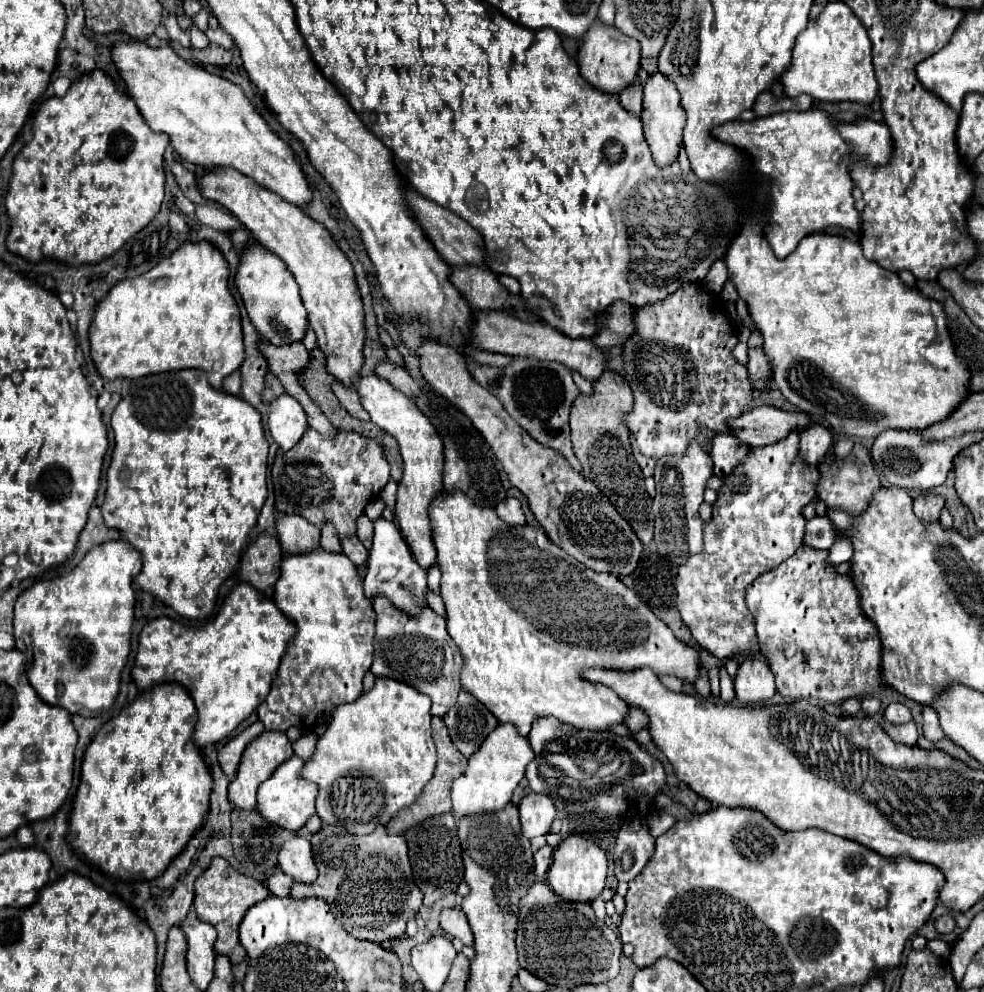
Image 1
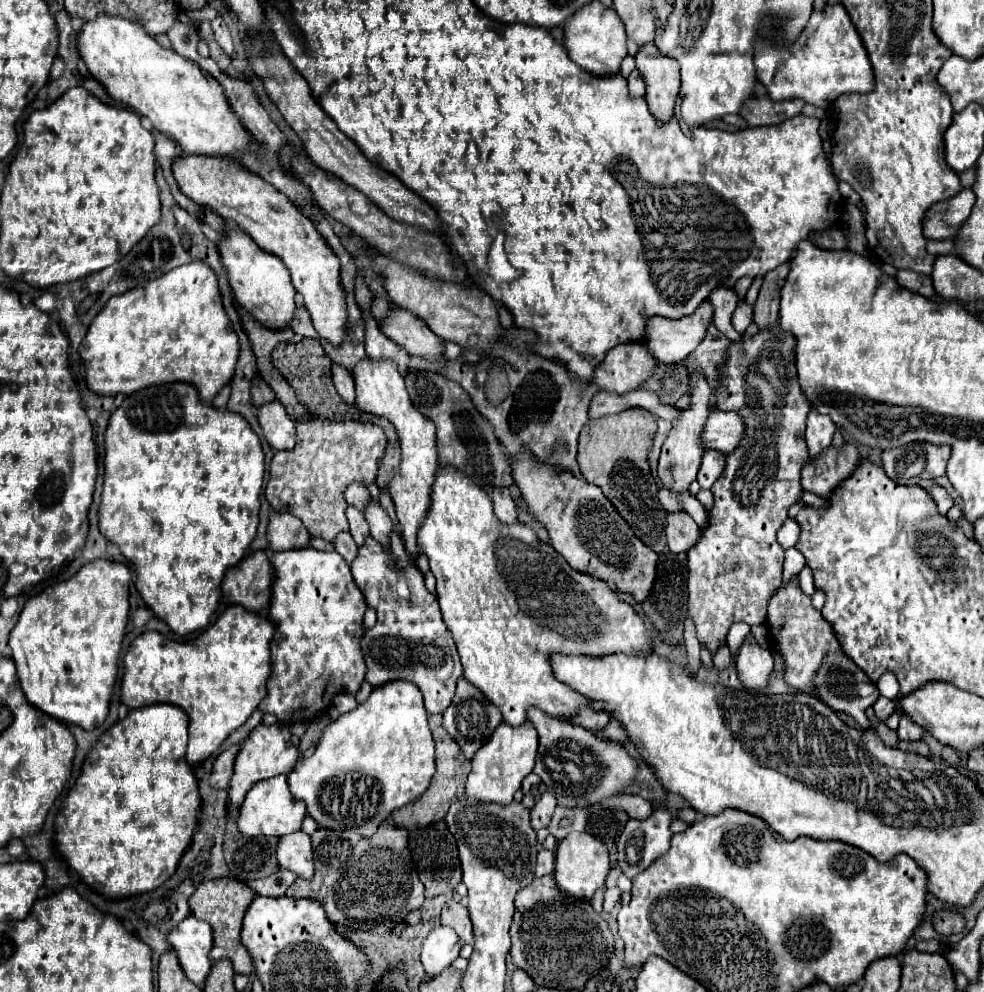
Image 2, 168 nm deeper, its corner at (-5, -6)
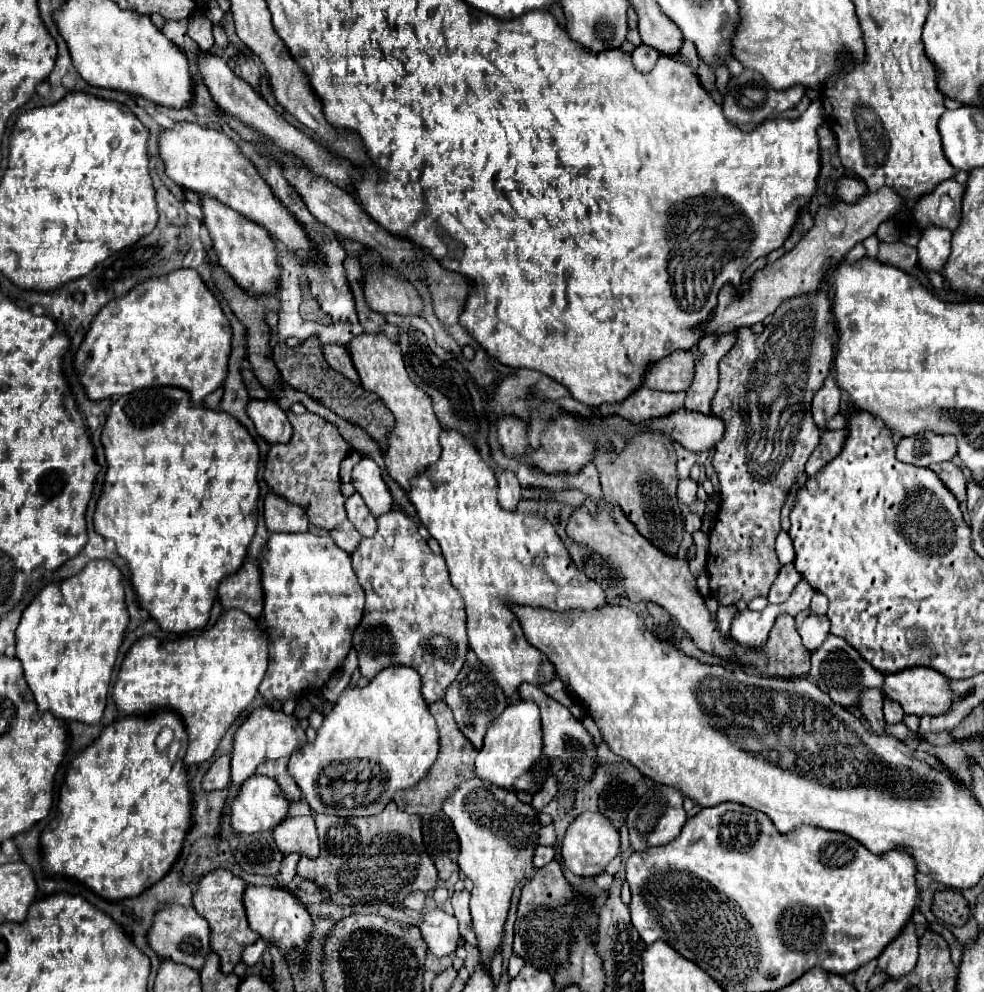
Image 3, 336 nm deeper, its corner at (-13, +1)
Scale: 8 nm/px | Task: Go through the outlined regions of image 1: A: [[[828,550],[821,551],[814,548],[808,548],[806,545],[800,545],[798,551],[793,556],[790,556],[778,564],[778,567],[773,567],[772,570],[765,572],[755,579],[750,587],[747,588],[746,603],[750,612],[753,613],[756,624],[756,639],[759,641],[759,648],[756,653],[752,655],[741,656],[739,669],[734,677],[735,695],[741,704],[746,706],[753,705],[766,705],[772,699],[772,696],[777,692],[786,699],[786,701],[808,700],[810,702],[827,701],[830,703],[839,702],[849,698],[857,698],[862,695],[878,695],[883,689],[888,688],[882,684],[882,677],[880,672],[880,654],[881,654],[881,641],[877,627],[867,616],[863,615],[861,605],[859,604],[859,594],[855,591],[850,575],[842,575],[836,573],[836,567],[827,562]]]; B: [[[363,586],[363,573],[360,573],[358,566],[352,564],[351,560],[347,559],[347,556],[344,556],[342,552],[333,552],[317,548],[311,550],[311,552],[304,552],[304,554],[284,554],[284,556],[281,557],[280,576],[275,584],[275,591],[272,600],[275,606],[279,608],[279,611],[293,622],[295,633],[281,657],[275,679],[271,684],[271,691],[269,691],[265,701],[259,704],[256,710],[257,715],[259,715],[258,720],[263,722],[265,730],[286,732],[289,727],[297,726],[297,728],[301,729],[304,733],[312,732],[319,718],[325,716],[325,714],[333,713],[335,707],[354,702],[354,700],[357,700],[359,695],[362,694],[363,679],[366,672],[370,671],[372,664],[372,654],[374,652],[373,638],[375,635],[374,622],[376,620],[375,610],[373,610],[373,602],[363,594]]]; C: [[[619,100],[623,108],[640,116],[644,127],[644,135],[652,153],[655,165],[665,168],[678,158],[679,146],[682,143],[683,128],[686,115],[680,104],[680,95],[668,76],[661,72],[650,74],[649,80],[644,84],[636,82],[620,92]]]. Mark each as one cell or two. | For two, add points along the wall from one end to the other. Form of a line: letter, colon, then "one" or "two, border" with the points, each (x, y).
A: two, border (757, 651), (773, 675), (776, 691)
B: one
C: two, border (642, 84), (643, 95), (640, 115)

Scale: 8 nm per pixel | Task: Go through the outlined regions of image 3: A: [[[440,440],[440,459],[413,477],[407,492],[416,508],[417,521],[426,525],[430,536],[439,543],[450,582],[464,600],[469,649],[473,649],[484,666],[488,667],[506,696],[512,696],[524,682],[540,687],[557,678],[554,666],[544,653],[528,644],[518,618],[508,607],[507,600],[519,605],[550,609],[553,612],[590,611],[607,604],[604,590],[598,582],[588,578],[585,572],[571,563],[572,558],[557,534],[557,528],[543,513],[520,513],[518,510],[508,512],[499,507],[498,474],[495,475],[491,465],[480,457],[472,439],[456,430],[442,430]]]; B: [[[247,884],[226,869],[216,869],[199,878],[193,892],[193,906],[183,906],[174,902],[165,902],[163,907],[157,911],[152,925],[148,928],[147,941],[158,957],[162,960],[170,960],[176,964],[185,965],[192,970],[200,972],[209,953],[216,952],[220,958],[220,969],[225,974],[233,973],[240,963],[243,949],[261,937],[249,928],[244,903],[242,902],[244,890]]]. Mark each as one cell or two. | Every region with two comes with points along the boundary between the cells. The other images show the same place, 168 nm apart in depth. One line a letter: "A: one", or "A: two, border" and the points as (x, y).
A: one
B: two, border (193, 905), (193, 908), (206, 921), (209, 927), (209, 946), (211, 951)

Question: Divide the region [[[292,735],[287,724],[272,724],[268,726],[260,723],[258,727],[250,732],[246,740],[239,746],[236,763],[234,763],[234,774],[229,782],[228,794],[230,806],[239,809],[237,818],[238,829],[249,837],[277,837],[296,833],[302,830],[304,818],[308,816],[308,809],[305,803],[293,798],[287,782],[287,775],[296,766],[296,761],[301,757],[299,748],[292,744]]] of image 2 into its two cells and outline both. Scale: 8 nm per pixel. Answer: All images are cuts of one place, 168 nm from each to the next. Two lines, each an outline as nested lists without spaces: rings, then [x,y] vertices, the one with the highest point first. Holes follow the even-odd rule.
[[[260,723],[250,732],[247,739],[239,744],[240,749],[236,763],[234,763],[234,774],[227,788],[232,808],[242,807],[246,794],[252,789],[252,786],[256,785],[256,782],[275,778],[280,774],[288,775],[292,772],[296,761],[301,758],[299,748],[292,744],[292,735],[287,724],[276,723],[268,726]]]
[[[280,774],[275,778],[267,778],[256,782],[255,786],[246,794],[246,798],[239,808],[237,818],[238,829],[249,837],[277,837],[296,833],[302,830],[304,818],[308,816],[305,803],[293,798],[287,782],[287,775]]]

